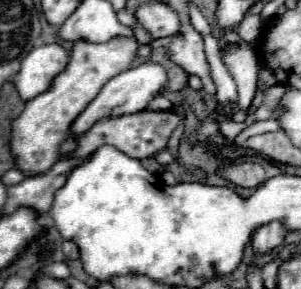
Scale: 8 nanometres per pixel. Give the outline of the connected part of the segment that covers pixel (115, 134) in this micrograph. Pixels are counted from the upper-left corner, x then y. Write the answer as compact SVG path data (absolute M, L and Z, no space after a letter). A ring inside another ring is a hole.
M139 111L135 115L123 115L119 119L103 119L99 123L95 123L93 129L79 139L79 147L71 157L87 157L97 147L103 147L103 145L117 147L119 151L127 153L133 159L153 157L153 153L157 153L159 149L165 147L165 143L169 141L171 133L175 131L175 127L179 123L181 123L181 119L173 111Z

